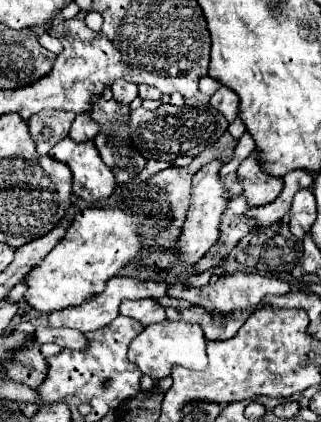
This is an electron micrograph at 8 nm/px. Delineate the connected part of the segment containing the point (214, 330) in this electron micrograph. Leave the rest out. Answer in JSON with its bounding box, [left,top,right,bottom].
[167,306,255,340]

